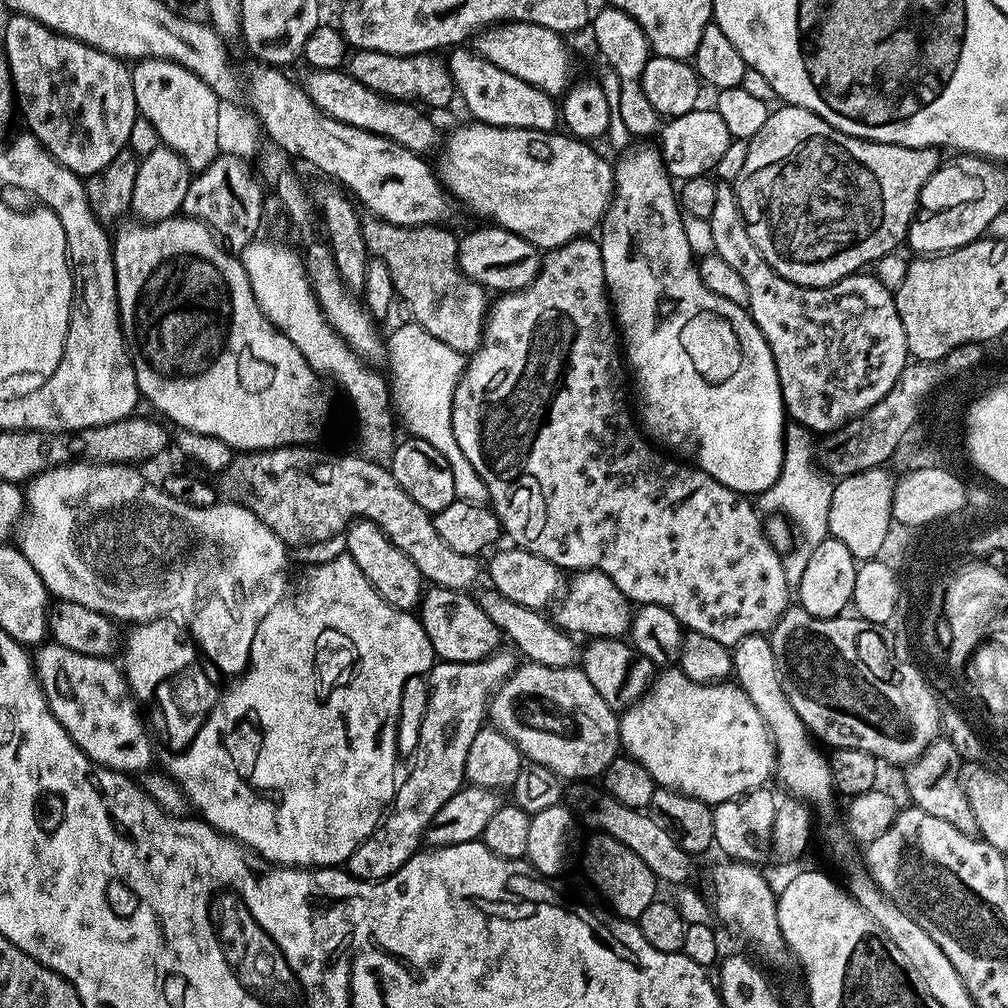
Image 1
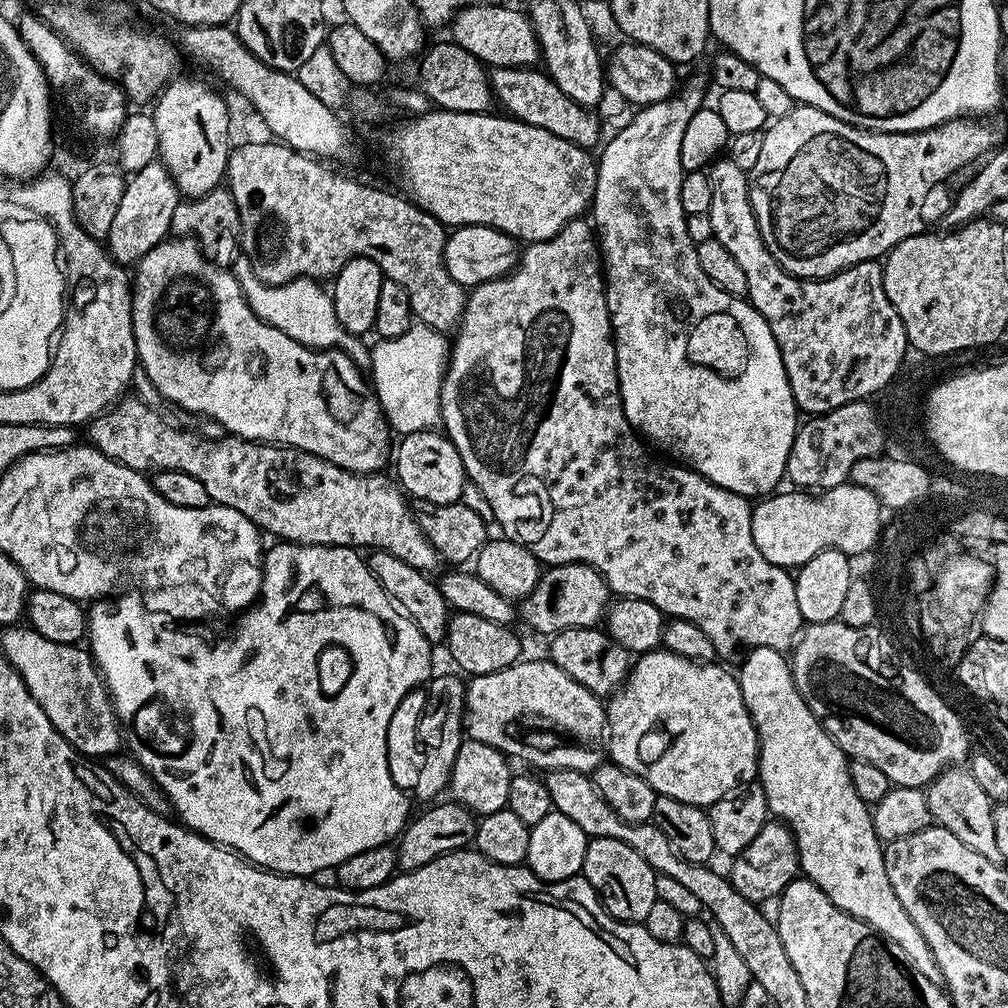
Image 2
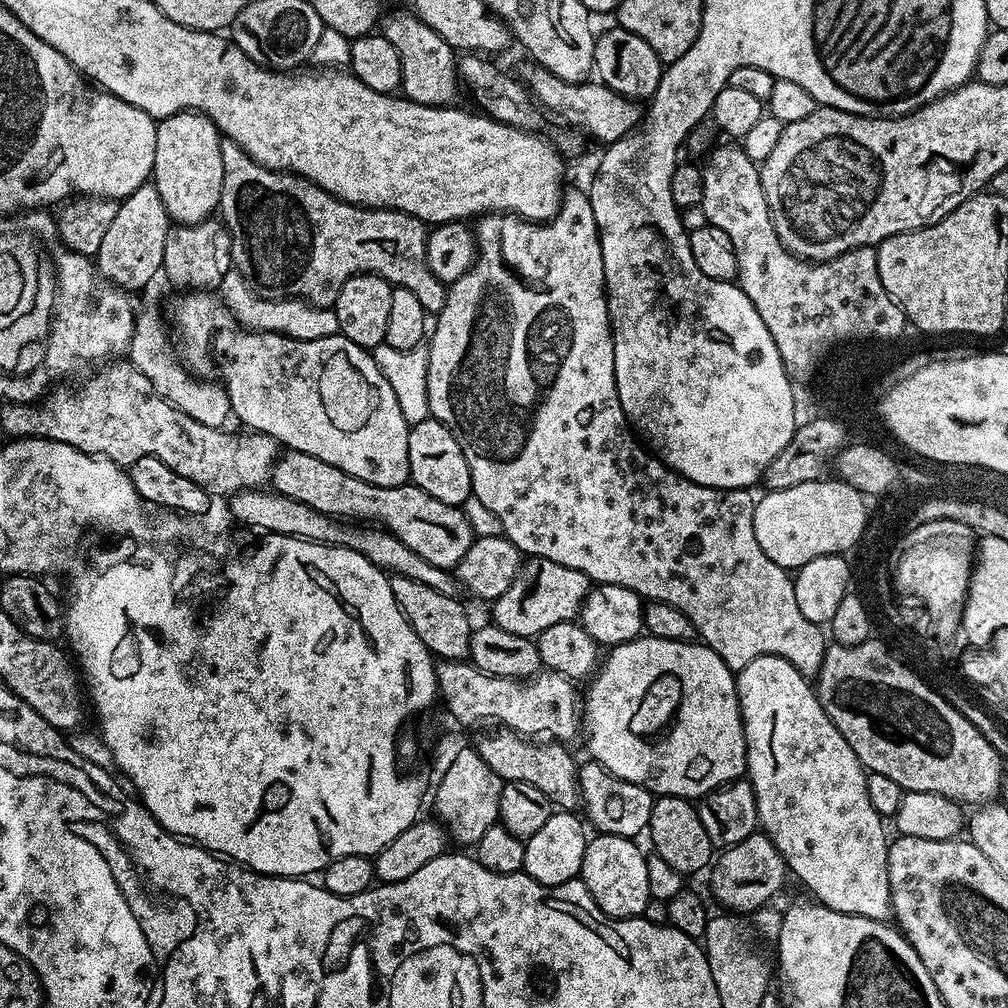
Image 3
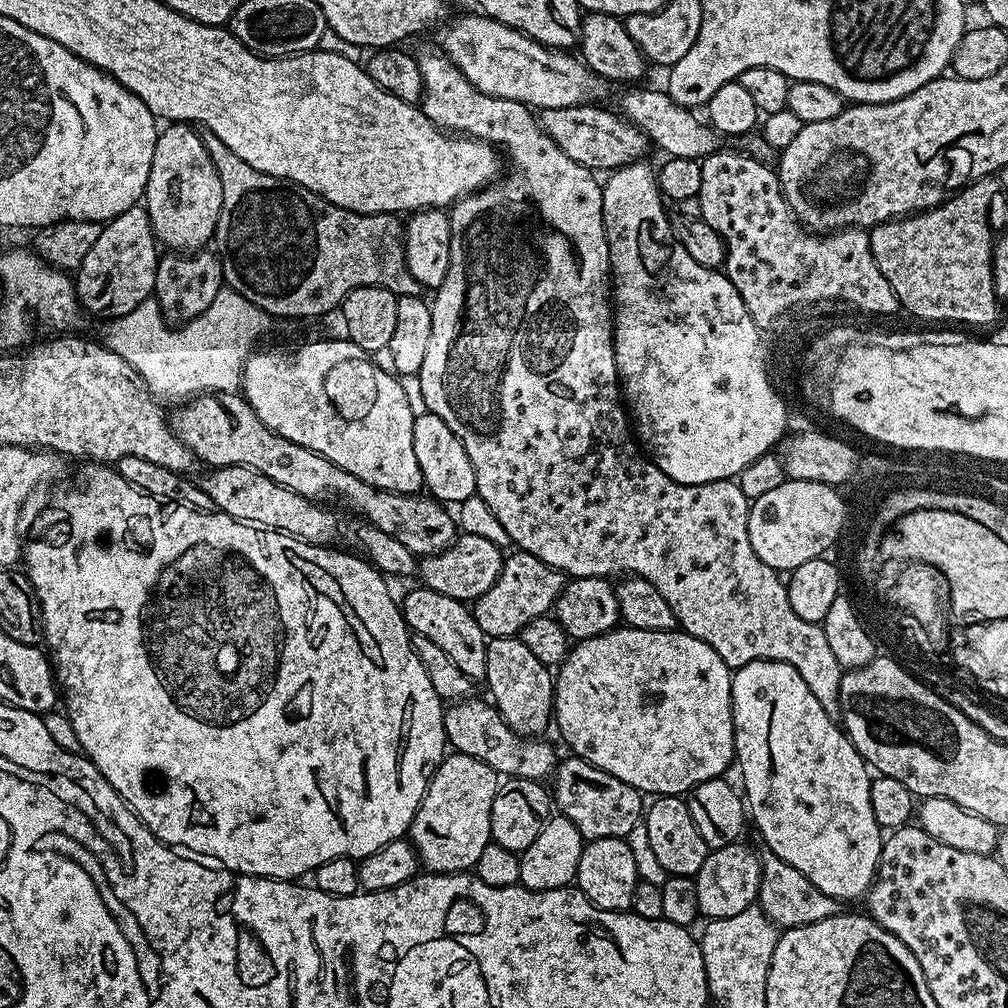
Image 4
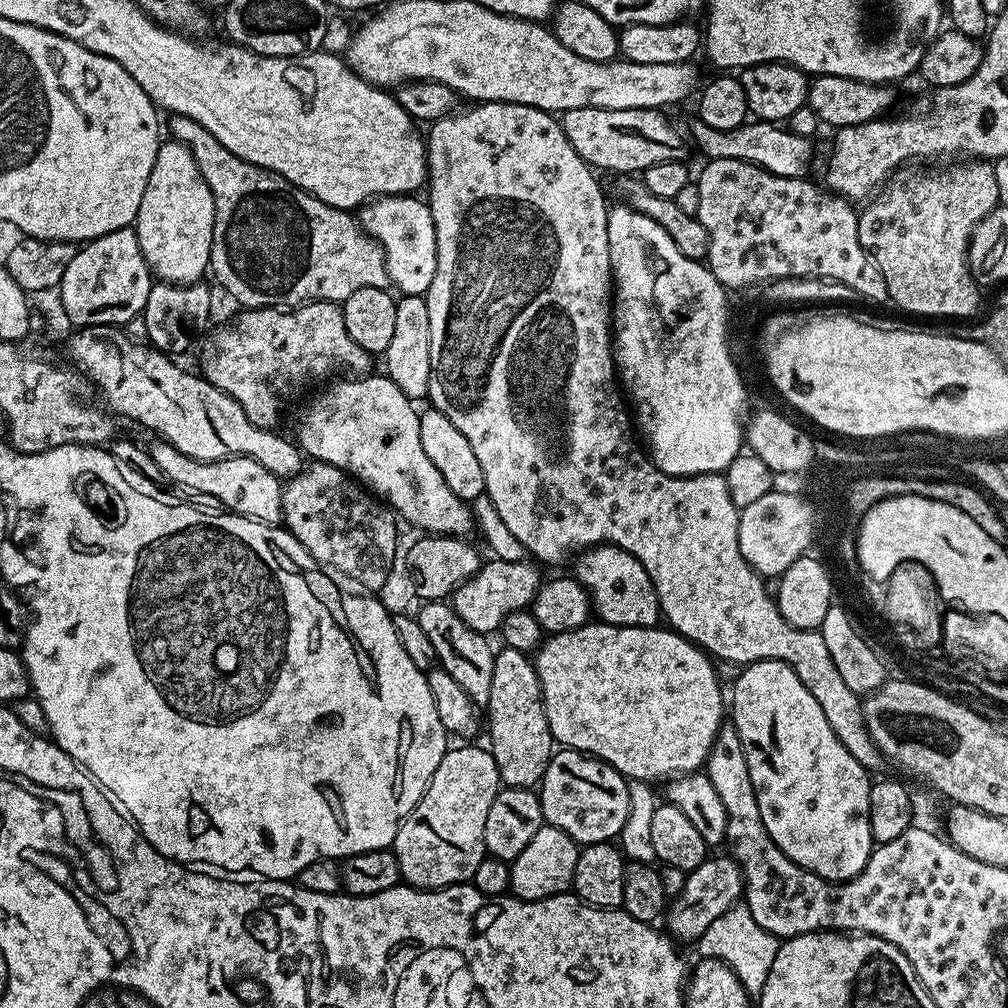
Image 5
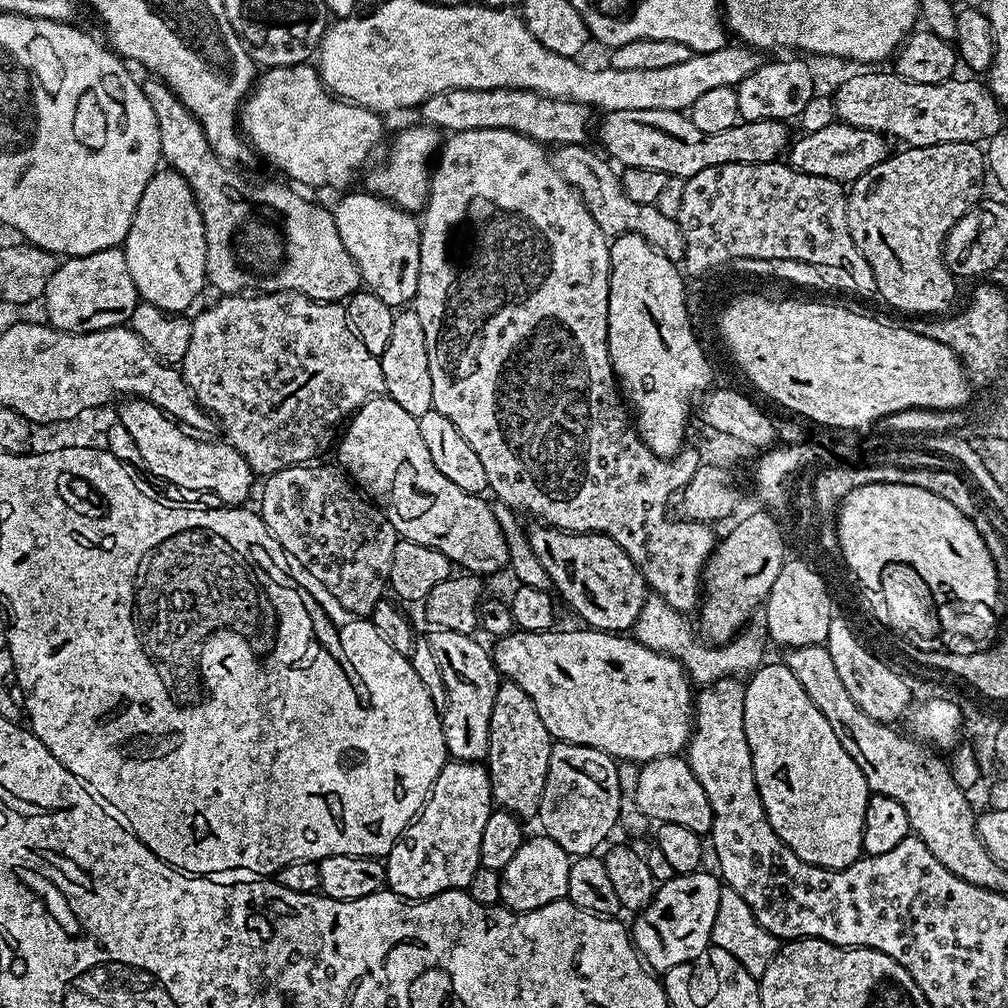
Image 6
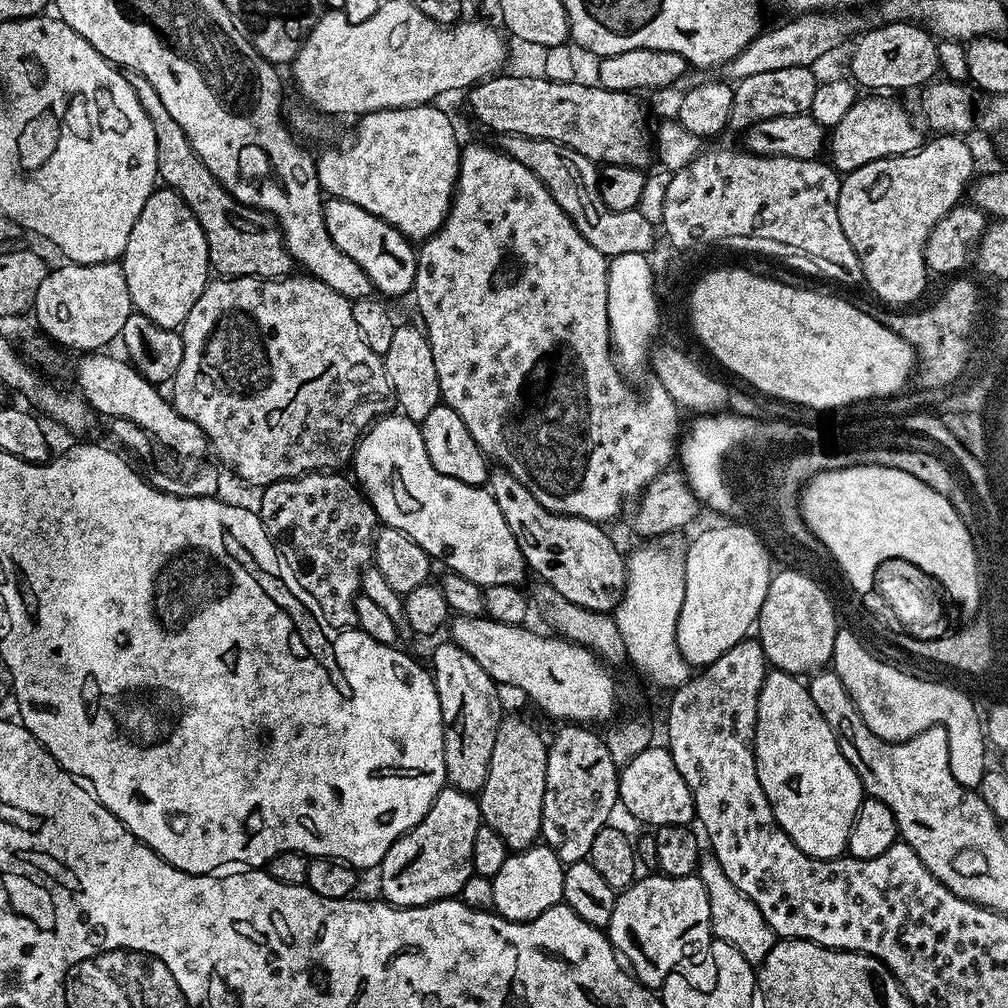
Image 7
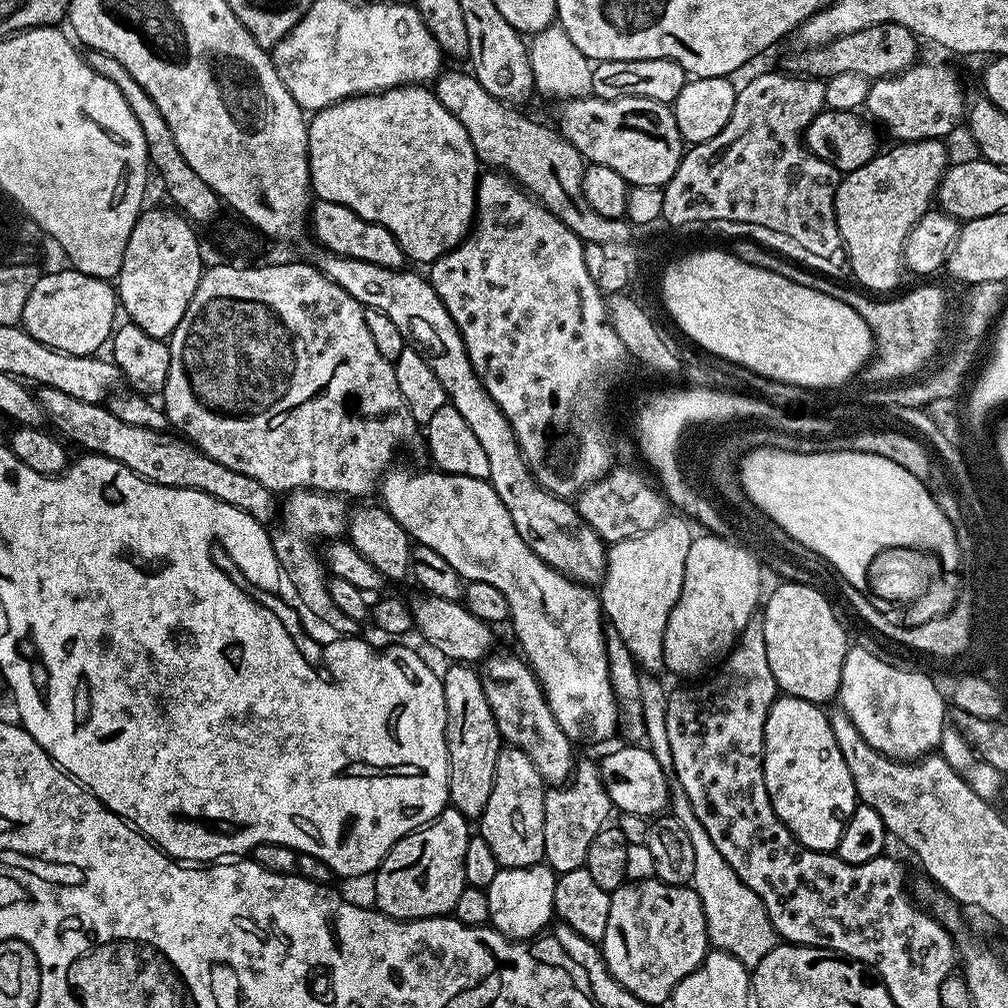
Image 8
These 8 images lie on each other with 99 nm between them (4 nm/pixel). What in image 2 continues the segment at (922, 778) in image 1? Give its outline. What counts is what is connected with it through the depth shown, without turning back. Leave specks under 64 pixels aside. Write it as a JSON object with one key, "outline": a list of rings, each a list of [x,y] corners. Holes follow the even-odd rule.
{"outline":[[[953,766],[938,773],[931,784],[927,785],[926,795],[932,819],[939,827],[950,830],[950,834],[954,834],[954,838],[959,838],[961,842],[966,842],[970,850],[978,850],[982,858],[1000,860],[992,817],[993,800],[978,786],[974,774],[967,767]]]}

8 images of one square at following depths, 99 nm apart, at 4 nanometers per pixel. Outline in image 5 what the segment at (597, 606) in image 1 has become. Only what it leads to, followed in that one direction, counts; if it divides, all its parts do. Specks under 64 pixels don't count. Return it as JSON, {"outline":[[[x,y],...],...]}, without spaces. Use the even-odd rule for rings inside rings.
{"outline":[[[492,558],[489,561],[489,564],[488,561],[481,563],[480,569],[466,582],[462,582],[462,586],[458,586],[450,597],[450,603],[458,618],[462,618],[462,622],[466,622],[470,630],[485,634],[495,633],[506,614],[528,608],[542,583],[539,572],[541,569],[527,559],[506,562]]]}

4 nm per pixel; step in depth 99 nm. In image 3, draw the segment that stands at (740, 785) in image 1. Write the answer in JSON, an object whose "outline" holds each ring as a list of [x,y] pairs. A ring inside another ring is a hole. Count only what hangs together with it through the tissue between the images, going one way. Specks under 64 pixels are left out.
{"outline":[[[641,634],[636,639],[630,642],[622,642],[618,646],[614,646],[608,653],[599,661],[598,667],[595,672],[592,673],[590,679],[587,681],[586,687],[582,692],[582,732],[583,735],[588,735],[588,752],[609,772],[610,775],[616,776],[617,781],[623,782],[624,784],[636,784],[642,790],[648,788],[652,791],[652,794],[656,796],[683,796],[685,798],[699,798],[705,796],[708,792],[714,792],[721,786],[727,786],[732,783],[733,780],[739,780],[745,775],[748,767],[748,751],[746,750],[746,742],[744,741],[744,719],[740,717],[740,699],[736,693],[736,677],[733,669],[726,666],[726,662],[722,662],[722,658],[718,658],[718,654],[714,654],[714,650],[708,647],[703,642],[693,642],[687,640],[686,642],[674,642],[673,640],[667,640],[666,638],[658,638],[657,636],[649,636],[647,634]]]}

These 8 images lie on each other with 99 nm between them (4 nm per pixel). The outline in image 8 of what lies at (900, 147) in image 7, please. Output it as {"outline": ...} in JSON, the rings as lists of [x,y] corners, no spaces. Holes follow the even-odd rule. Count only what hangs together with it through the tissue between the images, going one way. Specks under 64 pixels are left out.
{"outline":[[[917,62],[904,72],[871,81],[864,108],[873,121],[876,119],[893,136],[893,141],[939,140],[948,138],[959,124],[961,127],[966,116],[966,99],[954,69],[944,64]]]}

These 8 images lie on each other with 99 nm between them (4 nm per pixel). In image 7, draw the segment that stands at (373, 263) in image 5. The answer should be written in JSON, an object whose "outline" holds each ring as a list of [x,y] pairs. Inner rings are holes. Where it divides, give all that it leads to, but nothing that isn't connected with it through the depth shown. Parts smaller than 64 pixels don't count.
{"outline":[[[136,72],[127,73],[130,86],[134,94],[138,94],[138,102],[142,102],[142,110],[146,110],[146,118],[150,118],[150,126],[154,126],[154,142],[156,143],[156,174],[167,187],[172,188],[190,206],[194,218],[202,226],[206,234],[206,246],[208,247],[208,262],[211,271],[220,278],[231,278],[234,276],[257,276],[260,280],[274,280],[281,276],[289,275],[293,271],[294,261],[287,246],[284,244],[284,235],[280,233],[280,225],[275,216],[270,212],[259,212],[257,208],[246,206],[238,202],[223,186],[206,170],[206,162],[194,154],[194,146],[190,146],[190,138],[174,122],[174,117],[166,111],[166,105],[158,90],[146,78]]]}

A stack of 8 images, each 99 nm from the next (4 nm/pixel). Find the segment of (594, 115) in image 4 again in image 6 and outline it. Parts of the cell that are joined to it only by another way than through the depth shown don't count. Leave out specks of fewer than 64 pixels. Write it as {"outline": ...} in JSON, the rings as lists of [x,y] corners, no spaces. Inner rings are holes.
{"outline":[[[614,110],[604,112],[602,118],[604,121],[600,124],[601,146],[599,147],[617,165],[624,168],[662,170],[668,177],[687,178],[698,174],[698,170],[723,164],[770,164],[779,161],[790,147],[789,125],[783,120],[746,120],[730,126],[730,130],[718,130],[718,134],[706,134],[706,130],[698,130],[698,126],[694,126],[691,115],[674,110]]]}

